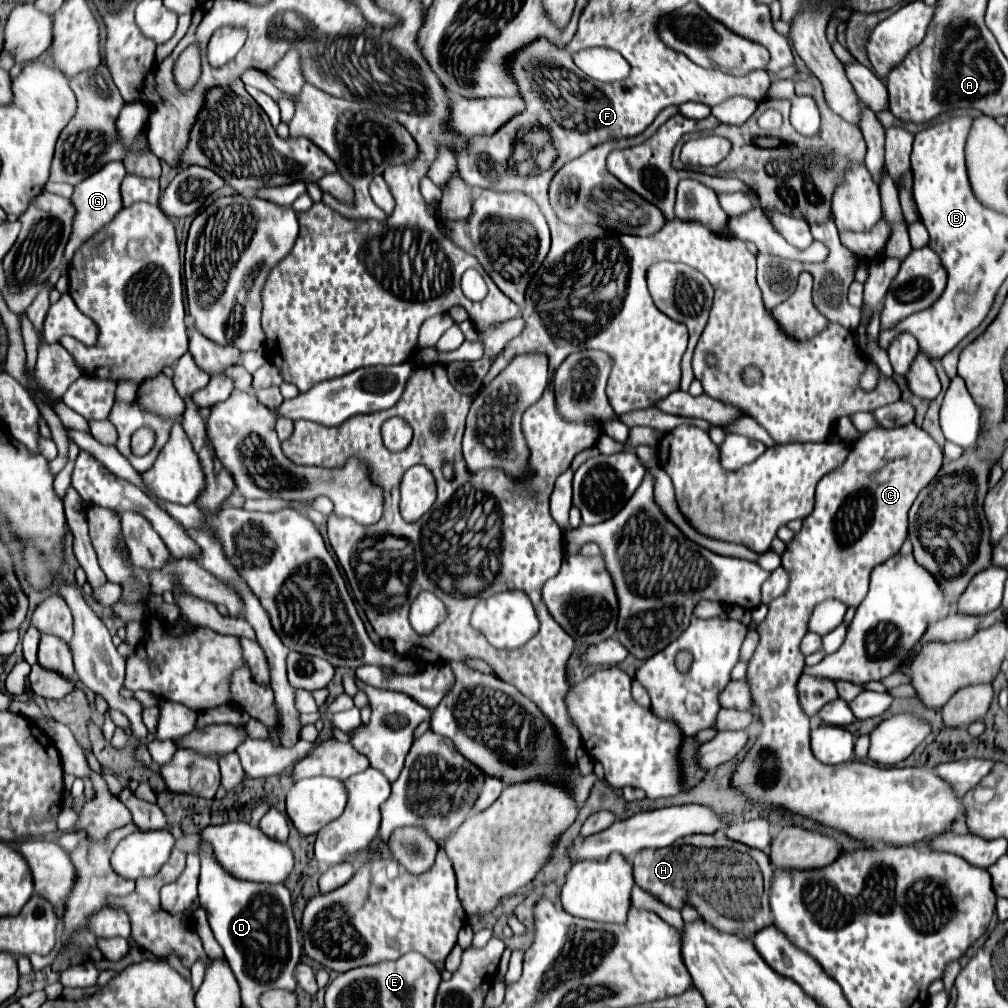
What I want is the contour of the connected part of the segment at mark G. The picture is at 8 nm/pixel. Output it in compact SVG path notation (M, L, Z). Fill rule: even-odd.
M109 162L105 164L105 168L97 170L93 176L89 176L89 180L81 182L75 186L75 192L71 196L73 200L73 206L77 210L77 216L75 216L75 222L73 222L73 234L71 234L71 240L65 248L65 260L69 262L75 254L75 250L89 238L93 236L103 224L107 224L109 220L113 220L117 216L117 212L123 208L123 200L121 200L121 182L125 178L127 170L125 170L125 164L123 162Z

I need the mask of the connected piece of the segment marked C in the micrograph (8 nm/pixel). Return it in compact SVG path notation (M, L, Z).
M907 424L907 426L891 428L891 430L887 430L887 428L875 428L875 430L867 432L867 434L863 434L855 444L851 444L851 450L849 450L849 456L845 458L845 462L843 462L839 468L835 468L833 472L825 474L825 476L819 480L819 484L817 484L817 494L815 494L815 510L813 510L811 516L805 518L801 532L795 534L795 538L787 544L785 554L781 556L783 568L787 568L789 574L791 574L791 582L789 582L787 592L769 604L769 614L767 614L767 618L757 626L757 632L759 632L761 640L759 640L759 646L757 646L753 658L749 660L749 670L747 670L747 678L749 678L749 684L751 684L753 702L755 702L755 706L759 708L759 718L761 718L761 722L763 722L763 728L761 728L761 734L759 734L755 746L753 746L751 752L747 754L747 758L737 766L737 772L735 772L735 776L733 776L733 784L735 784L737 788L741 788L755 804L777 804L777 806L785 806L785 808L791 810L791 812L803 814L803 816L813 818L813 820L817 820L817 822L821 822L821 824L827 824L827 826L831 826L831 828L837 828L837 830L841 830L841 832L845 832L845 834L849 834L849 836L853 836L853 838L857 838L857 840L863 840L865 846L875 846L875 844L879 844L879 842L889 842L889 844L895 844L895 846L907 846L907 844L915 844L915 842L919 842L919 840L923 840L923 838L929 838L929 836L933 838L933 836L937 836L937 834L943 834L945 830L949 830L949 828L953 826L953 822L955 822L957 818L965 816L963 798L957 796L957 794L953 792L953 786L951 786L947 780L941 780L941 778L937 776L935 770L925 770L925 768L877 768L877 766L869 766L869 764L863 764L863 762L845 762L843 766L825 766L825 764L817 762L815 756L813 756L813 752L811 752L811 746L809 746L809 732L811 732L811 728L809 728L809 716L805 716L805 712L801 712L801 704L799 704L799 700L797 700L797 680L801 678L803 668L805 668L805 656L801 654L801 640L803 640L803 636L809 632L809 618L811 618L811 614L813 614L813 608L815 608L817 604L821 604L823 600L837 598L837 600L845 602L847 606L859 606L859 604L863 602L863 598L867 596L867 584L869 584L869 572L871 572L871 568L877 566L877 564L881 564L881 562L885 562L887 558L891 558L891 556L895 556L895 554L899 552L901 544L903 544L905 538L907 538L907 512L909 512L913 500L917 498L919 490L921 490L923 486L927 486L927 484L933 480L933 476L937 474L937 470L941 468L941 464L943 464L941 446L939 446L923 428L919 428L919 426L915 426L915 424Z

